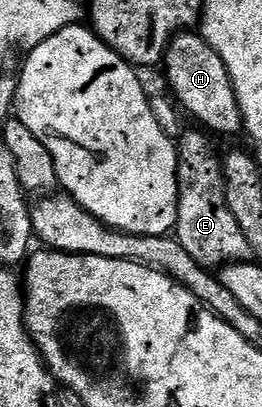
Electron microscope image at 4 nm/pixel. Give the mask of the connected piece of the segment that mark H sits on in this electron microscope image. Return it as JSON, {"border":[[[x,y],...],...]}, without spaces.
{"border":[[[193,29],[178,31],[165,50],[164,67],[165,79],[173,90],[172,98],[176,106],[197,122],[194,124],[200,125],[214,136],[240,136],[244,132],[245,122],[239,109],[239,101],[235,97],[233,78],[227,73],[227,65],[223,65],[223,57],[219,57],[219,53],[211,49],[204,35]]]}

